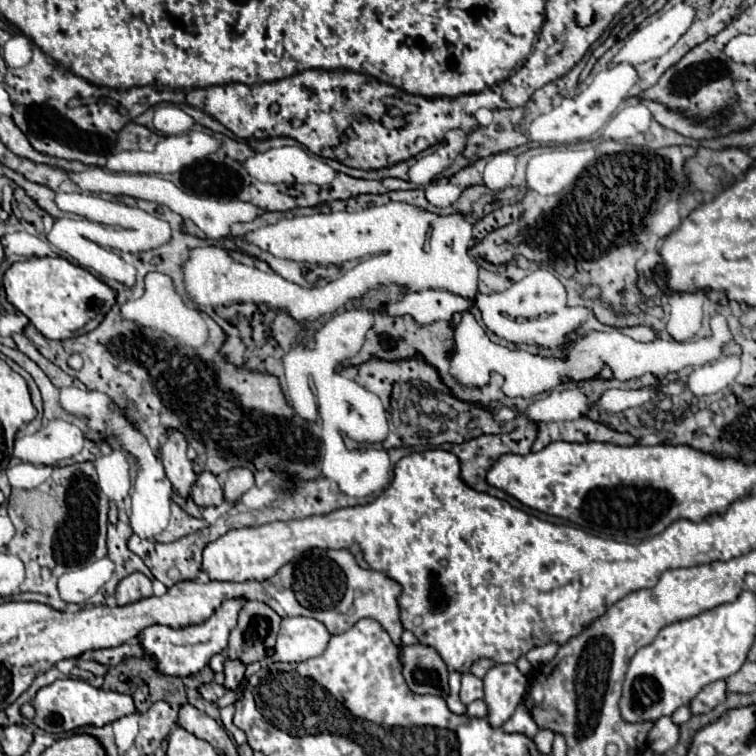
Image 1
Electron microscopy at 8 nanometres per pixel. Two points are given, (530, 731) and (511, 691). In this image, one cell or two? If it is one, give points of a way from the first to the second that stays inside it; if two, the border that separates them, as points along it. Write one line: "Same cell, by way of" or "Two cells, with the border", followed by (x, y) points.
Two cells, with the border (502, 728), (502, 725), (505, 725), (506, 721), (513, 717), (514, 711), (522, 700), (522, 695), (524, 695), (528, 685)

